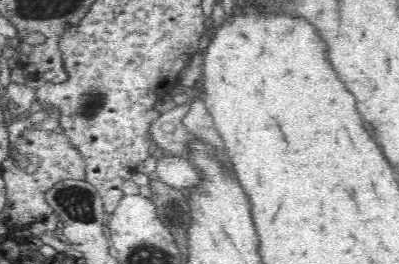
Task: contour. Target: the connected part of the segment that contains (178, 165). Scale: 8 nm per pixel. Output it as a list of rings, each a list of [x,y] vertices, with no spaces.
[[[160,157],[156,168],[150,172],[149,177],[157,179],[167,185],[182,189],[183,186],[196,184],[198,182],[198,171],[189,166],[187,162],[179,157]]]

